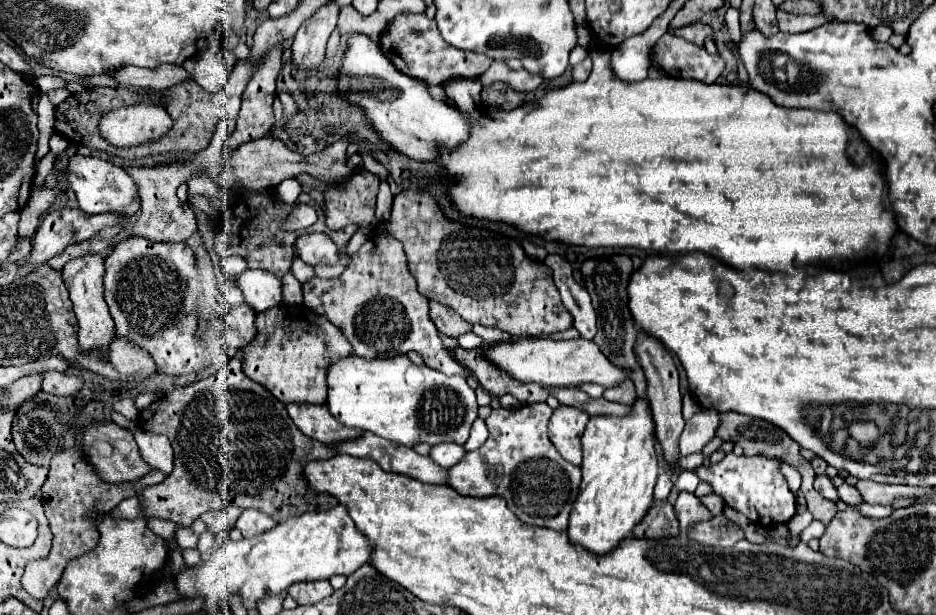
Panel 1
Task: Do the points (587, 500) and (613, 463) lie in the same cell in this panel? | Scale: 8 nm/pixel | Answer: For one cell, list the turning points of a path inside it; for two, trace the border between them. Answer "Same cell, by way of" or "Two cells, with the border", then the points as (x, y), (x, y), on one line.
Same cell, by way of (587, 497)

